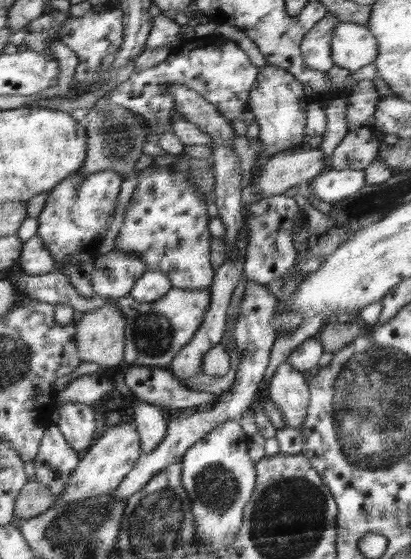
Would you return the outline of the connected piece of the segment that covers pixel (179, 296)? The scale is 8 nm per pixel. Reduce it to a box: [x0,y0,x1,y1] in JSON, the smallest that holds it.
[114,288,211,368]

